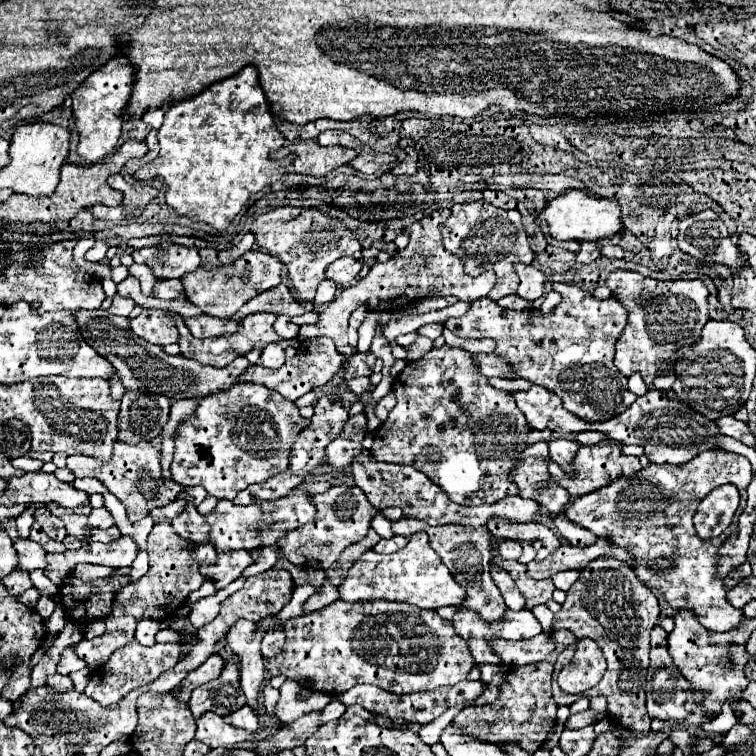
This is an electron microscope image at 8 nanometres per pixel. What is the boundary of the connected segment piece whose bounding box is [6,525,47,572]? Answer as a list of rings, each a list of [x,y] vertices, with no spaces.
[[[12,525],[10,529],[6,529],[6,533],[14,541],[14,549],[18,551],[19,564],[16,569],[30,572],[35,569],[43,570],[46,567],[46,551],[40,545],[36,545],[30,539],[20,539],[18,533],[16,533],[16,525]]]

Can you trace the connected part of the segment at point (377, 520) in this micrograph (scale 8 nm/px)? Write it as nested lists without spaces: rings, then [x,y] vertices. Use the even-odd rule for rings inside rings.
[[[378,513],[378,515],[372,519],[372,529],[374,529],[382,539],[388,539],[388,537],[392,537],[390,523],[392,523],[392,521],[388,521],[386,517],[382,517],[382,515]]]

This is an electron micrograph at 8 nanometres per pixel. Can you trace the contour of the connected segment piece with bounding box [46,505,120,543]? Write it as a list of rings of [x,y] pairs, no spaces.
[[[48,505],[46,507],[52,515],[60,517],[66,525],[66,531],[68,535],[74,535],[76,539],[84,541],[84,543],[90,543],[90,541],[100,541],[100,543],[110,543],[114,539],[120,537],[120,531],[118,527],[110,527],[106,531],[102,529],[94,529],[94,527],[88,527],[88,517],[86,515],[76,515],[76,513],[68,513],[68,509],[64,509],[62,505]]]

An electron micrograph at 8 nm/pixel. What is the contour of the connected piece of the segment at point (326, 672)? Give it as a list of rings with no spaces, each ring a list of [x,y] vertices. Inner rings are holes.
[[[334,601],[320,611],[308,613],[304,617],[288,619],[284,623],[286,643],[280,655],[268,659],[266,671],[276,675],[286,675],[290,681],[300,683],[308,691],[324,691],[330,695],[344,693],[358,683],[370,683],[384,691],[398,695],[418,693],[426,689],[436,689],[442,685],[456,685],[466,679],[474,667],[474,657],[468,649],[468,643],[454,631],[452,621],[440,619],[436,611],[412,607],[408,603],[390,603],[390,601]]]

